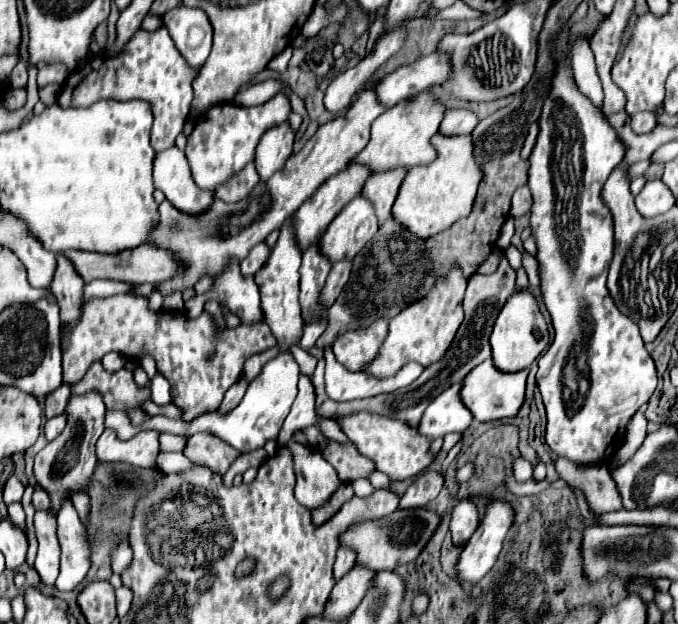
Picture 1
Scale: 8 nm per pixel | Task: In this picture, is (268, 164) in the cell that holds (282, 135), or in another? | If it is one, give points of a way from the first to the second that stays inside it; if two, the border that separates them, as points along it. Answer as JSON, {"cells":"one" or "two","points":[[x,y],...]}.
{"cells":"one","points":[[273,149]]}

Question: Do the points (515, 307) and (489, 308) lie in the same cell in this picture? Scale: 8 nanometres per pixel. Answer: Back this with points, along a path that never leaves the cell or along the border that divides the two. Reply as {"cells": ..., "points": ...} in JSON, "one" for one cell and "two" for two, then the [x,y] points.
{"cells":"two","points":[[491,358],[492,352],[489,338],[493,331],[494,323],[502,307],[504,307],[515,289]]}

